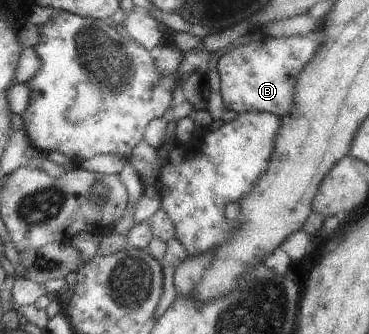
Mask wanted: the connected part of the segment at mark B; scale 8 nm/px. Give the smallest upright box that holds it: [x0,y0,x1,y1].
[215,31,322,115]

